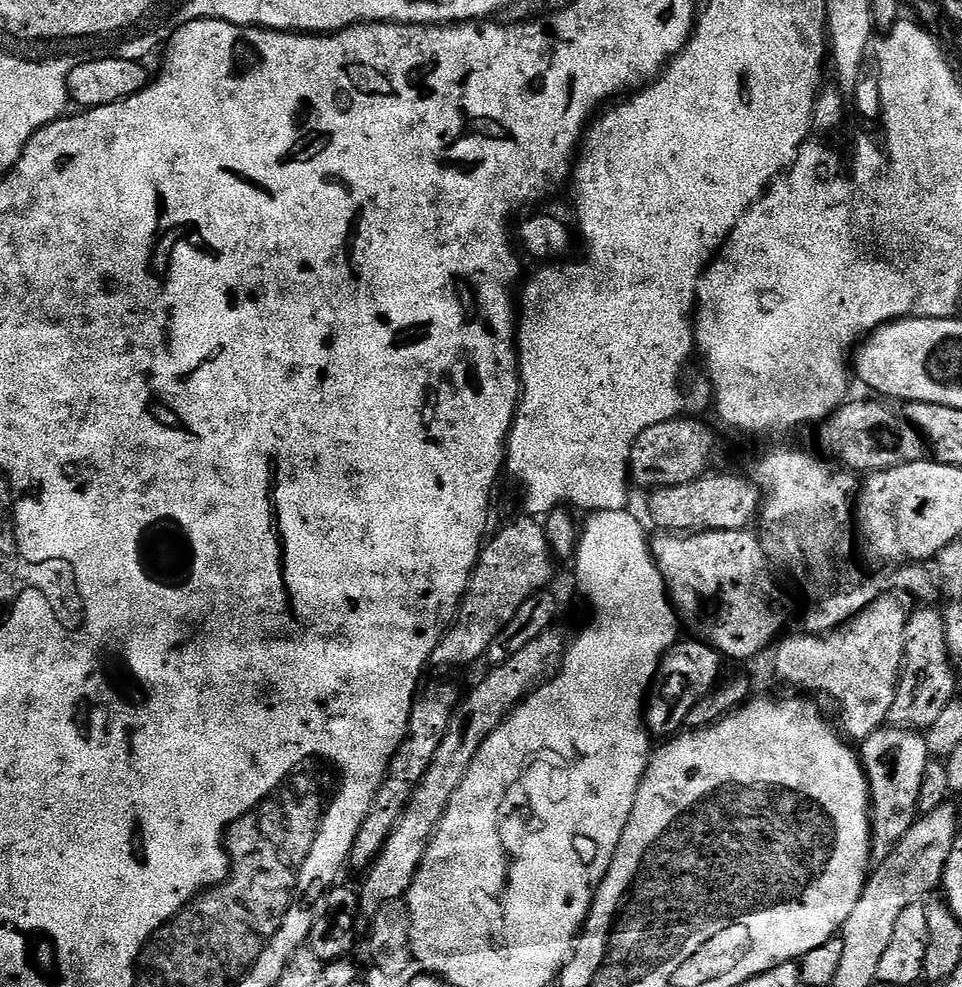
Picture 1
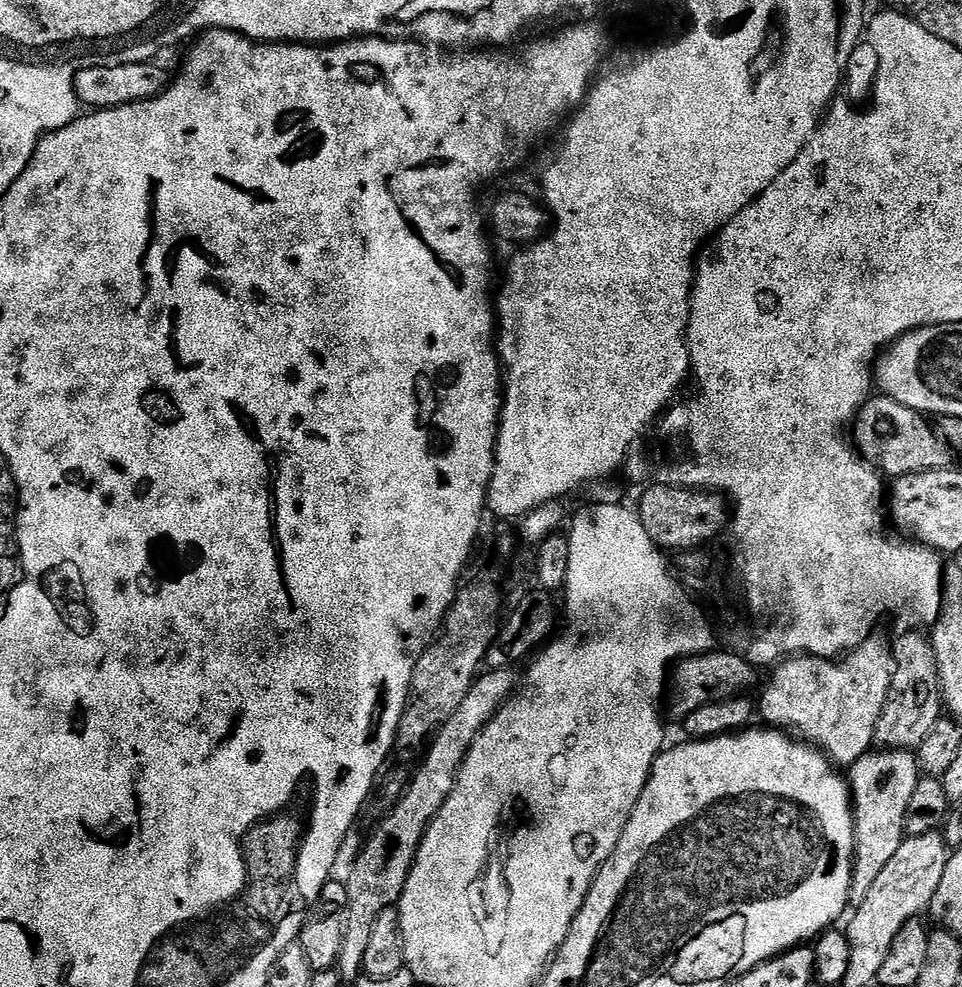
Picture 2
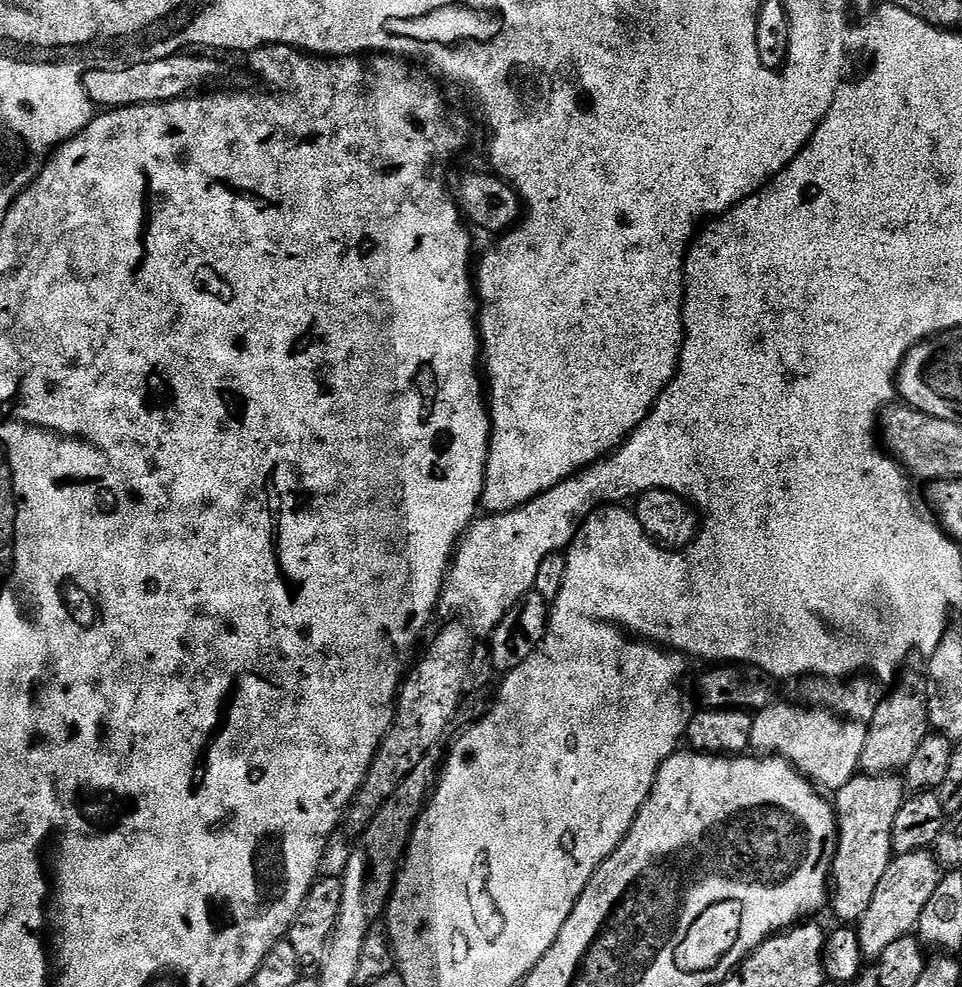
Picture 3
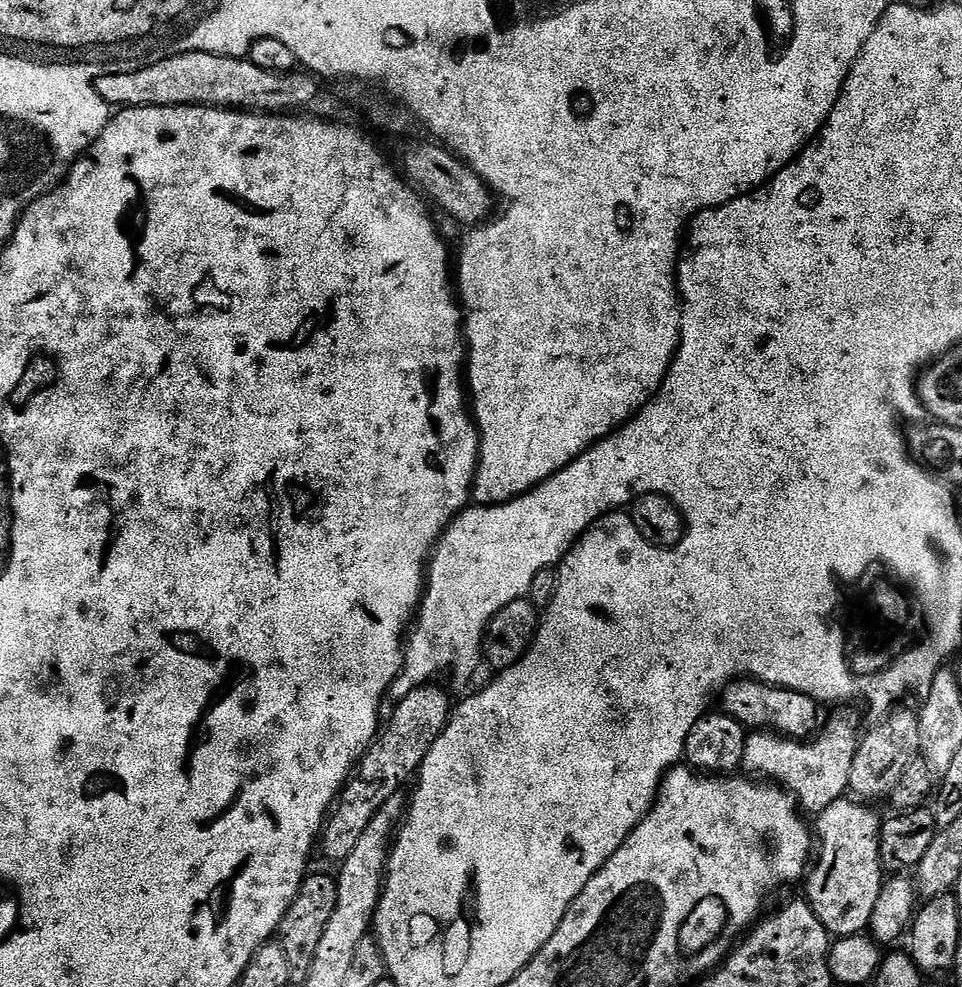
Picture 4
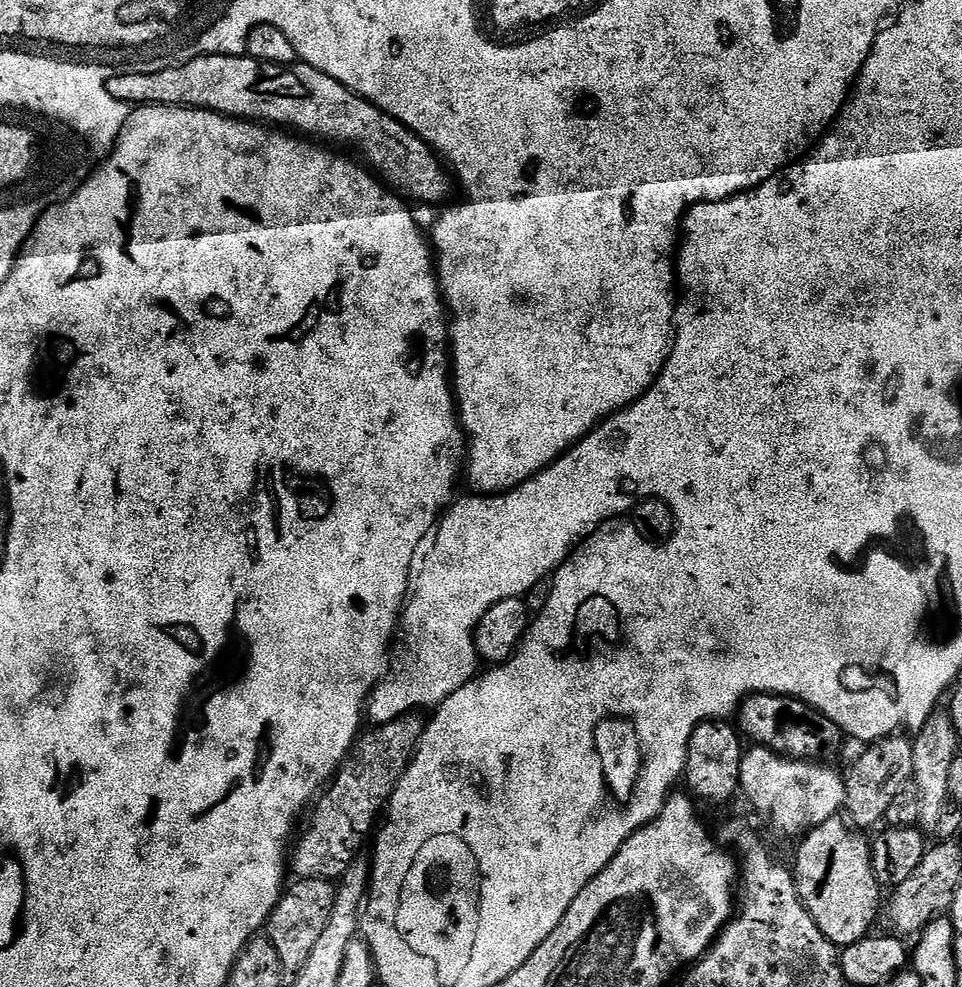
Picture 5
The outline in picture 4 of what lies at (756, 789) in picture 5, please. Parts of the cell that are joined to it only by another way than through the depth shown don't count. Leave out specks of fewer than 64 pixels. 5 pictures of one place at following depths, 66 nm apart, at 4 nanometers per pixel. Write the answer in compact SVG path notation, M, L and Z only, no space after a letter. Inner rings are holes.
M852 710L833 711L836 713L823 721L819 735L805 741L789 740L771 730L753 731L746 742L743 771L783 786L796 797L805 813L819 814L849 791L848 775L860 736L856 732L856 716L848 711Z

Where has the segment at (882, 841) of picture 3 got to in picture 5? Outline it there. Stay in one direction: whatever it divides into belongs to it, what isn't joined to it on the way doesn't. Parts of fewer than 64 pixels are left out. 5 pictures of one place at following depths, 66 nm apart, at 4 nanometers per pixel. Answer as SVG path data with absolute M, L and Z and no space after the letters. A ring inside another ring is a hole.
M833 818L822 822L814 831L807 833L799 841L800 849L796 852L796 864L794 863L794 875L796 889L800 895L800 901L806 906L810 918L830 938L830 942L841 949L851 946L859 940L867 937L873 930L872 923L876 916L882 912L882 889L874 878L872 870L872 850L867 839L863 840L859 831L853 830L843 819Z

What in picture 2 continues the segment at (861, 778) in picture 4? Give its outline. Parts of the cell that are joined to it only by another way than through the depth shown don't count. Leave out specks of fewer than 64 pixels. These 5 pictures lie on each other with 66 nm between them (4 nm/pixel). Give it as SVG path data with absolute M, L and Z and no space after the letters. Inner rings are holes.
M908 632L901 638L897 644L894 644L894 667L892 669L892 689L888 695L886 706L882 710L882 714L878 718L878 726L876 727L875 743L884 750L916 750L919 749L921 742L926 738L926 734L930 734L930 730L934 730L934 726L942 719L942 709L944 708L944 693L940 690L940 674L936 654L931 639L920 632Z

